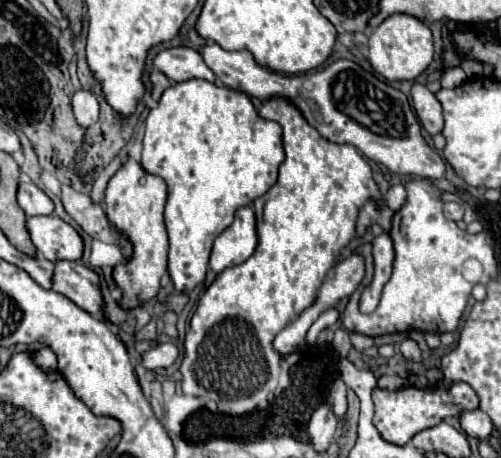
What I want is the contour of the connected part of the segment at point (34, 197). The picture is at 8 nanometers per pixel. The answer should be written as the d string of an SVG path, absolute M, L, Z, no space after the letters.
M21 183L17 201L21 209L25 211L27 217L37 217L37 215L51 215L55 211L53 201L33 183Z

